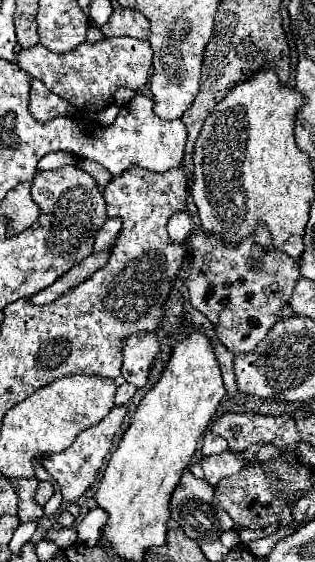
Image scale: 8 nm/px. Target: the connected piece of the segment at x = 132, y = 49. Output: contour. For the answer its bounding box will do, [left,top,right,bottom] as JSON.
[17,37,151,113]

